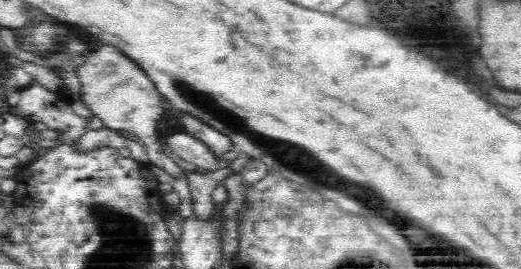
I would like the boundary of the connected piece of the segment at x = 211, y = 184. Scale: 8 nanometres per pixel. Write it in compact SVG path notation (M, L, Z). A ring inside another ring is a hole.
M229 168L218 169L211 173L198 173L198 171L184 170L186 184L190 190L194 206L194 217L208 219L212 215L212 193L220 186L223 180L233 175L233 170Z

